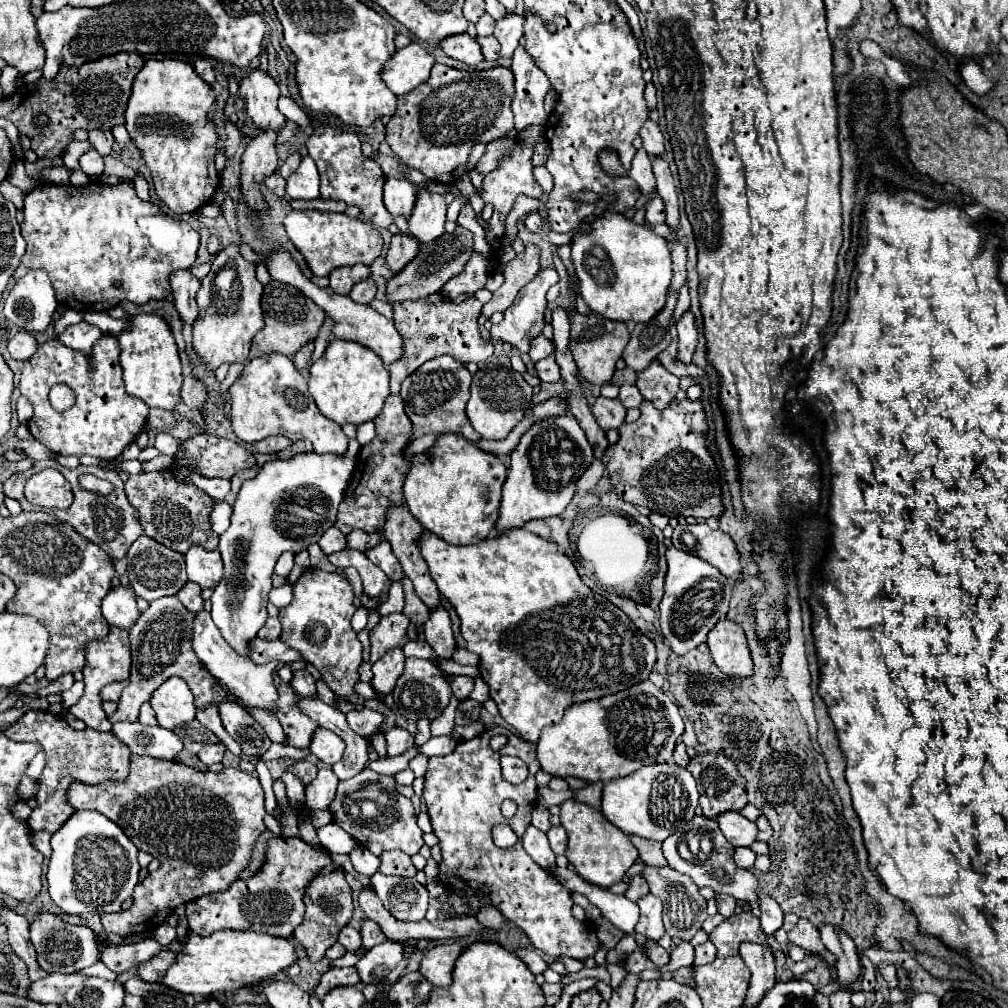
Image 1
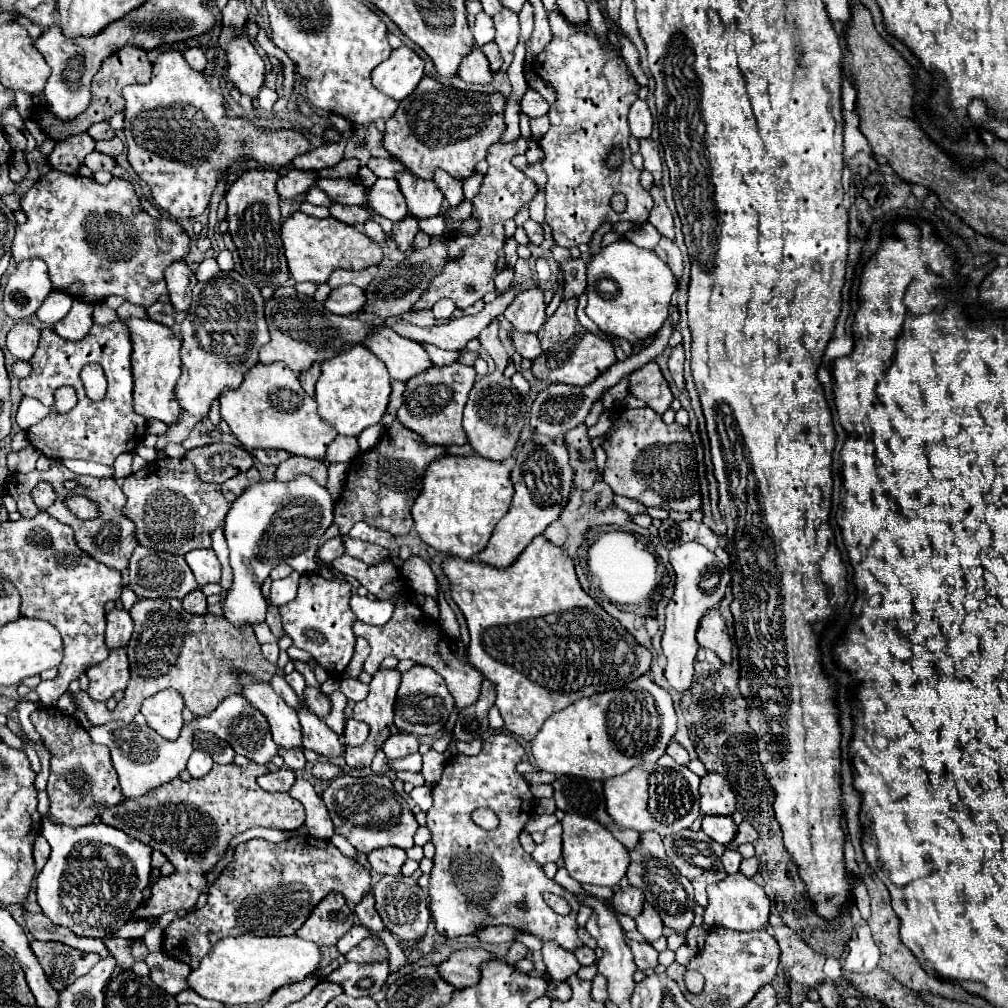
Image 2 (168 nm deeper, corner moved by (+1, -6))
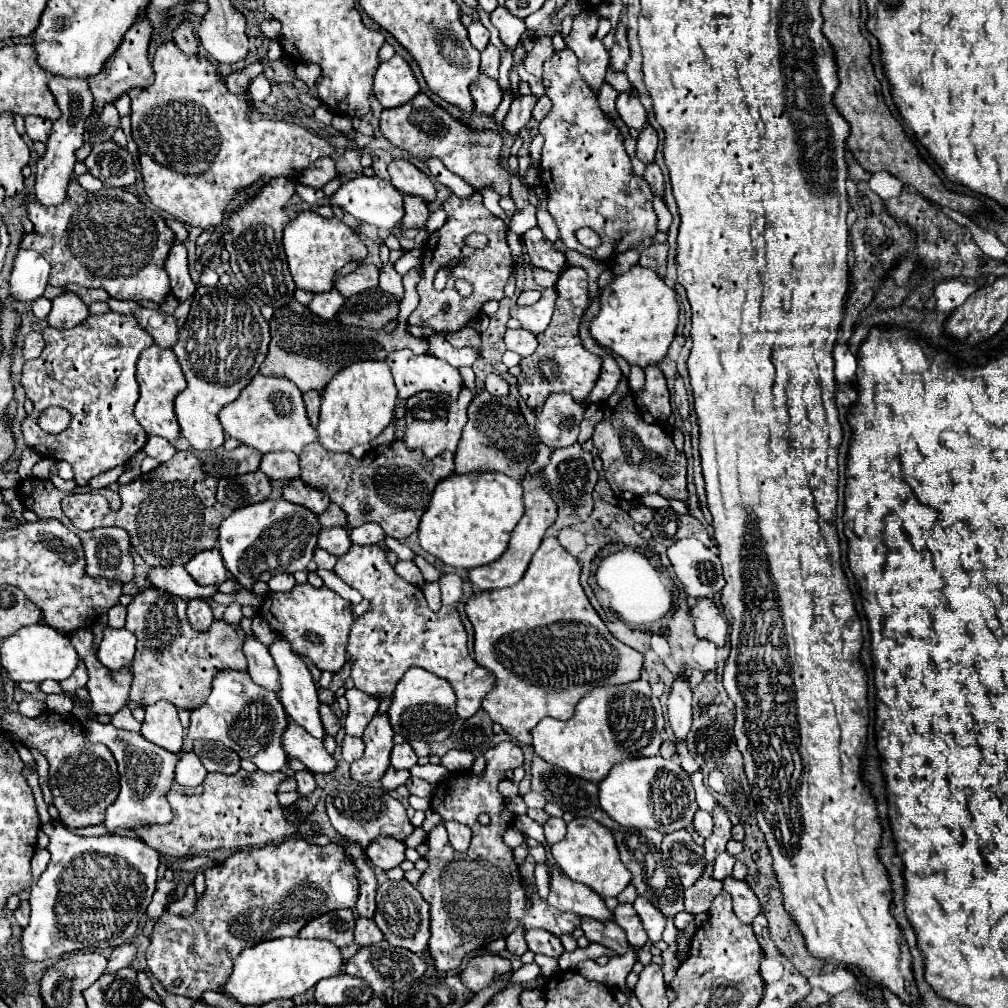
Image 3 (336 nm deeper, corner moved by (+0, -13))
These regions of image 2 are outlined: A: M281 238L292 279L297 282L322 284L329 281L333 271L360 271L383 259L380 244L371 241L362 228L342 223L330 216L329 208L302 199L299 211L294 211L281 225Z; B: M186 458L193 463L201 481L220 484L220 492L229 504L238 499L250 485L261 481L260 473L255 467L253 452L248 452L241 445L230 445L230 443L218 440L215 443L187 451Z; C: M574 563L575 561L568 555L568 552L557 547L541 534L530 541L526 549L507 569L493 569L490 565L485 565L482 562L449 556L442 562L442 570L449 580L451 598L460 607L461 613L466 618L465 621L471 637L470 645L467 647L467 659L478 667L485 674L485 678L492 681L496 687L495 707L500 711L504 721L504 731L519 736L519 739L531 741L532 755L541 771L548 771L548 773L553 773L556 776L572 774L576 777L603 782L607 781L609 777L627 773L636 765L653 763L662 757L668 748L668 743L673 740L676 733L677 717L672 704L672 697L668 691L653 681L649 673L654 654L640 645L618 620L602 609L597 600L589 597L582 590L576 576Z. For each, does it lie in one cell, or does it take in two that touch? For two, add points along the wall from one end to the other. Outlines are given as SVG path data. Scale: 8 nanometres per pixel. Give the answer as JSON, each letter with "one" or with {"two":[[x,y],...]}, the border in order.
{"A":{"two":[[299,211],[301,210],[312,216],[330,216]]},"B":{"two":[[254,466],[252,465],[246,470],[238,472],[220,484]]},"C":{"two":[[648,673],[618,688],[581,696],[568,703],[550,714],[531,740]]}}

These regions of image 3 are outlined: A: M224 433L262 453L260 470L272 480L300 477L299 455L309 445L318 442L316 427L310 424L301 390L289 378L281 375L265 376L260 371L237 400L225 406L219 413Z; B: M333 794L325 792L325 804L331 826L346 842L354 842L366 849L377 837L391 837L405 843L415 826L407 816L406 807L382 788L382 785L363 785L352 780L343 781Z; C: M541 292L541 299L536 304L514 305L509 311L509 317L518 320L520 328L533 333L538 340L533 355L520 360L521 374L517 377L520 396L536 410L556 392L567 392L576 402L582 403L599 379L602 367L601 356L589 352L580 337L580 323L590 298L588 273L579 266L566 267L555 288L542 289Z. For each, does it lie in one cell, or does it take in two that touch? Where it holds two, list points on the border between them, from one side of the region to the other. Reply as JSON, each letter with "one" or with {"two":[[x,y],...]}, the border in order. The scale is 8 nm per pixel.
{"A":{"two":[[262,454],[268,451],[288,450],[298,455]]},"B":"one","C":{"two":[[555,288],[555,303],[549,323],[546,328],[536,335]]}}

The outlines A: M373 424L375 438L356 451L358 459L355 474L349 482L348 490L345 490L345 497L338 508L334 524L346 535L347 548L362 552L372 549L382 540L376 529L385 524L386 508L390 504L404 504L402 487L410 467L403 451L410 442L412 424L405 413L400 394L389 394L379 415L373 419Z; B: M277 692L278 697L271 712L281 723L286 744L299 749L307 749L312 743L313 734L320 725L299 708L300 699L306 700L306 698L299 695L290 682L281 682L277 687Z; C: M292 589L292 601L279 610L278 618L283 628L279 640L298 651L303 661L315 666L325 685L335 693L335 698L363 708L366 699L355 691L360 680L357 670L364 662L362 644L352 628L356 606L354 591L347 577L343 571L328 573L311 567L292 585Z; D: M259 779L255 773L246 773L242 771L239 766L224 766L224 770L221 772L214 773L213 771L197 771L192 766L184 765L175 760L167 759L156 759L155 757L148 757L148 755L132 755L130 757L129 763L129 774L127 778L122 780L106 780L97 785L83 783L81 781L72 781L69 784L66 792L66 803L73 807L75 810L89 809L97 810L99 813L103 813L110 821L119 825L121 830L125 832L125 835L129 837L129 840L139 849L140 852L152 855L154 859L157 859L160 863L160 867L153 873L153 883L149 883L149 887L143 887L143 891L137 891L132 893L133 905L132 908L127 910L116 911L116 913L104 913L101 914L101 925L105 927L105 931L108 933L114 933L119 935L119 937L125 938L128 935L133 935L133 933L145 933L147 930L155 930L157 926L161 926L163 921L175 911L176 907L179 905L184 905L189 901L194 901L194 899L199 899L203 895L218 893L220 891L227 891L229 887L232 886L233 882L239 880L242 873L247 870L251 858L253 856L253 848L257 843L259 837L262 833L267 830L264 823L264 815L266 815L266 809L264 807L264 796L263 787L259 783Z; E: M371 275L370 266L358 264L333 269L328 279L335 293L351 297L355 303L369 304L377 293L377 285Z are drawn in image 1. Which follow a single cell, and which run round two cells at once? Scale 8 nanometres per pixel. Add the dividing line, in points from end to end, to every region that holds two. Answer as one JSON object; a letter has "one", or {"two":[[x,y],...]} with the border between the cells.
{"A":{"two":[[375,532],[354,529],[346,535]]},"B":"one","C":"one","D":"one","E":{"two":[[370,276],[359,281],[352,288],[348,296]]}}

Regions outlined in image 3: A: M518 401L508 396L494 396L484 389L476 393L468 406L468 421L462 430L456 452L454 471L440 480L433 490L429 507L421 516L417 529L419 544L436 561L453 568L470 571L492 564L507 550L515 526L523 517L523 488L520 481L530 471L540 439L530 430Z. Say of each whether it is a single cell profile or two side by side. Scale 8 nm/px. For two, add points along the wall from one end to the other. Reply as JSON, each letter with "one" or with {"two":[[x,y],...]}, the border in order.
{"A":{"two":[[454,471],[467,473],[474,470],[495,470],[519,481]]}}

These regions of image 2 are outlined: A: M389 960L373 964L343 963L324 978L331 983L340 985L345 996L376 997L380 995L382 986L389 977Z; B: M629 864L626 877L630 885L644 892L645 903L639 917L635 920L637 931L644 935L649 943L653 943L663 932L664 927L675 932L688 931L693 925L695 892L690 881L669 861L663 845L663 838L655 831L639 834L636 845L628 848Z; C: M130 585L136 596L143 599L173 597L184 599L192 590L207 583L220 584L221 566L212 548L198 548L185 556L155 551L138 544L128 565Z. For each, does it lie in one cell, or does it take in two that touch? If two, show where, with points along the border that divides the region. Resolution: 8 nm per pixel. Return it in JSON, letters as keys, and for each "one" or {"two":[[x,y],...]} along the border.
{"A":"one","B":{"two":[[645,902],[647,901],[657,911],[665,926]]},"C":{"two":[[184,556],[183,558],[191,570],[195,581],[200,586]]}}

